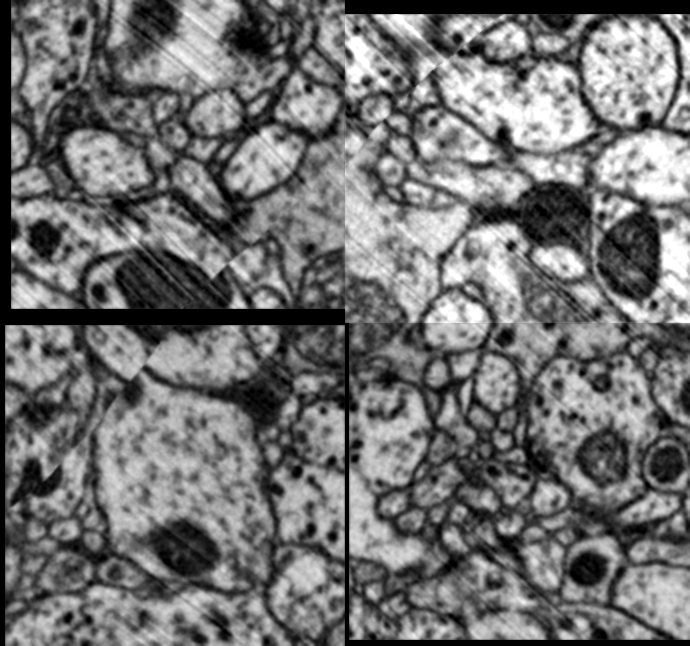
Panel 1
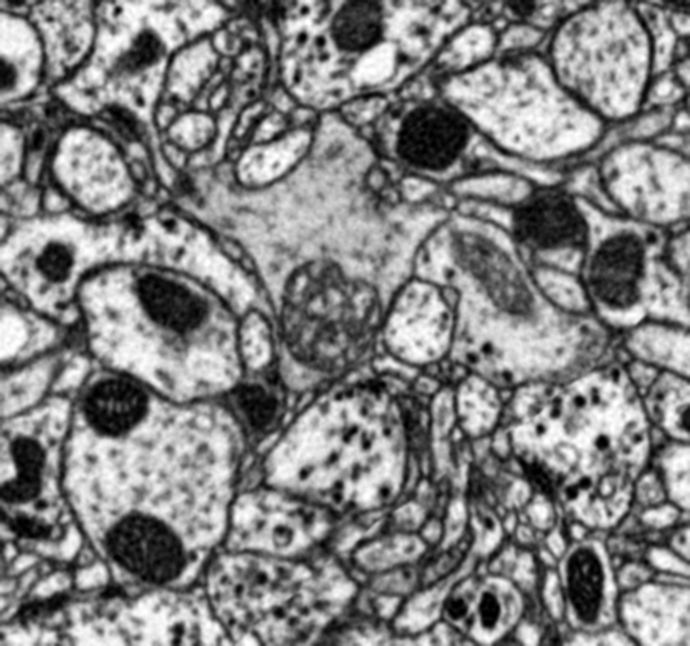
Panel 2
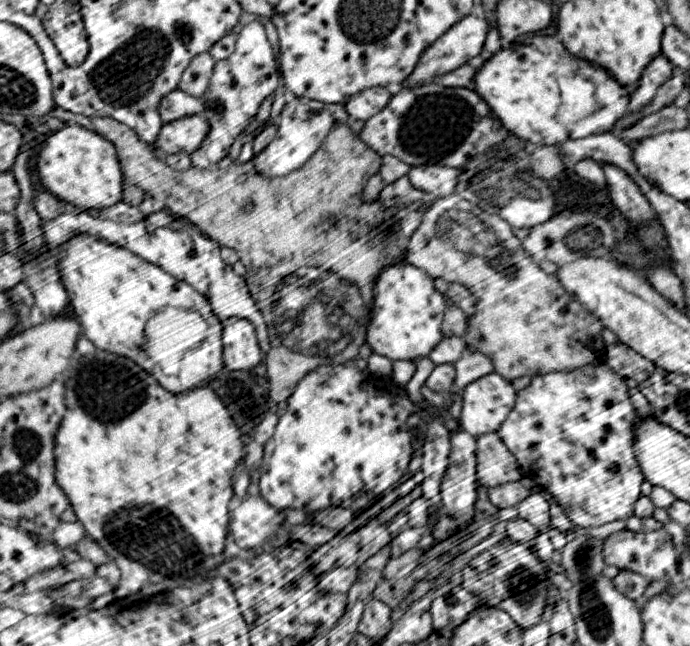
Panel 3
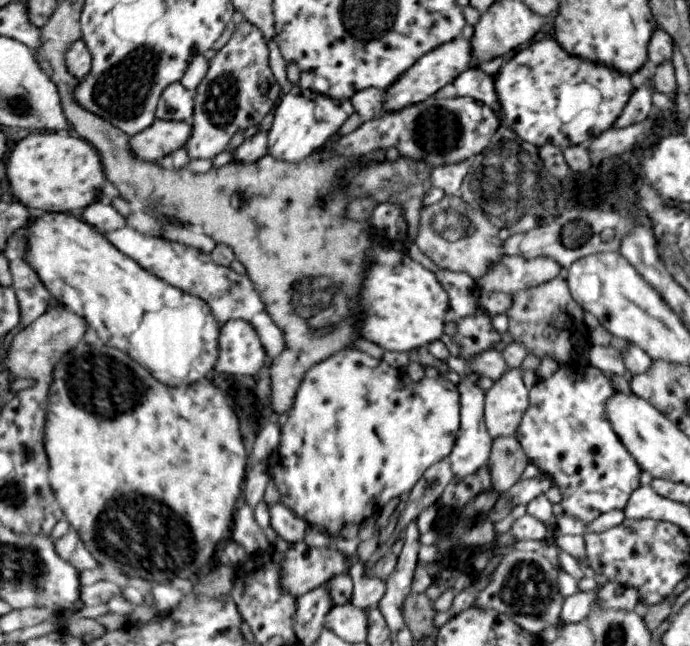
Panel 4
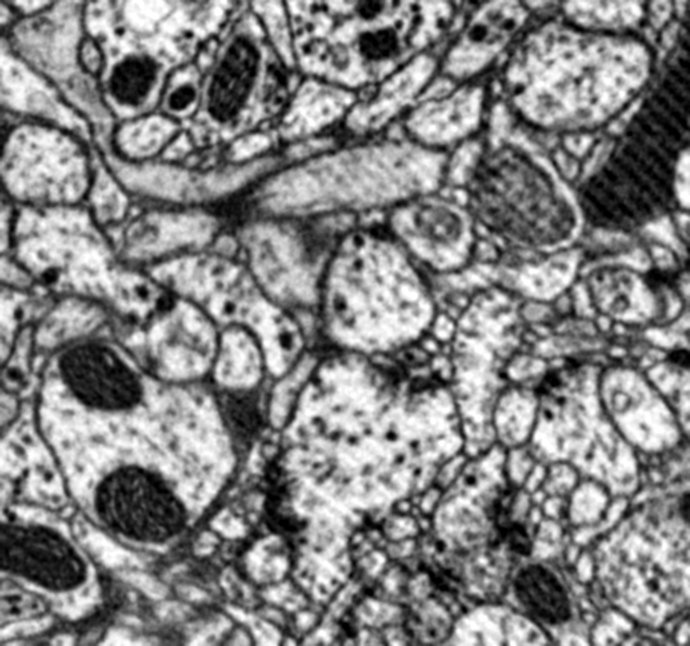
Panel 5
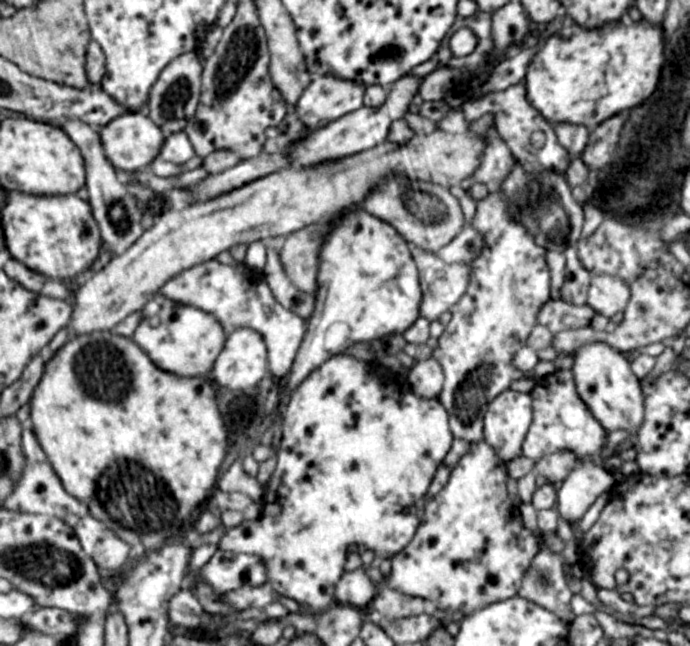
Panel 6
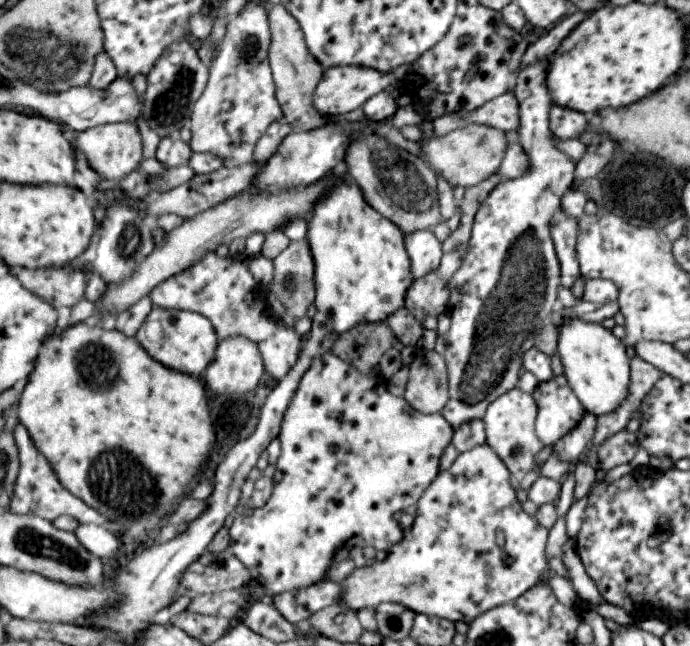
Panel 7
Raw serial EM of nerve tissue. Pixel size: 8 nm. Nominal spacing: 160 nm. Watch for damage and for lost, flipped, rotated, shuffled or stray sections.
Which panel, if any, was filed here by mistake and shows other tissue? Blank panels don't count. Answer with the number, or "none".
none

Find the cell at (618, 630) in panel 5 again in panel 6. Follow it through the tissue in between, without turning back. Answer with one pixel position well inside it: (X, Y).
(586, 632)

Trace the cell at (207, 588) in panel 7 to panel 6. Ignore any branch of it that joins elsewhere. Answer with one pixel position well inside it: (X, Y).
(226, 571)

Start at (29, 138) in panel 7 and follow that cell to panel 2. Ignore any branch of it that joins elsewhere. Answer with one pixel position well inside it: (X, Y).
(89, 164)

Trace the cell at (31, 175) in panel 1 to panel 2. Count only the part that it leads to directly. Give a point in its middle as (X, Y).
(20, 199)

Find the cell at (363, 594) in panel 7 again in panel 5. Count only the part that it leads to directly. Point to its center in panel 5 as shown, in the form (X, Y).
(471, 547)

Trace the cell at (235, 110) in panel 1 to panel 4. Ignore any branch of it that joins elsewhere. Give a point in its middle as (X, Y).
(163, 139)

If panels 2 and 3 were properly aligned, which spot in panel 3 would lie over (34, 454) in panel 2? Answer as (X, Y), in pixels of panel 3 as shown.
(39, 446)

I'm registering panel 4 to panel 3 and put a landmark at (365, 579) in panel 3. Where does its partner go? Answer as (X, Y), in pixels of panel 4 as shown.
(360, 586)

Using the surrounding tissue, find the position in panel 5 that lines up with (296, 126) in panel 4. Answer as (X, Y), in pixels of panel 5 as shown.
(300, 120)

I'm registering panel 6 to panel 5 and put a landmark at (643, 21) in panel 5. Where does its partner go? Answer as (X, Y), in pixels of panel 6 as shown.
(637, 33)

